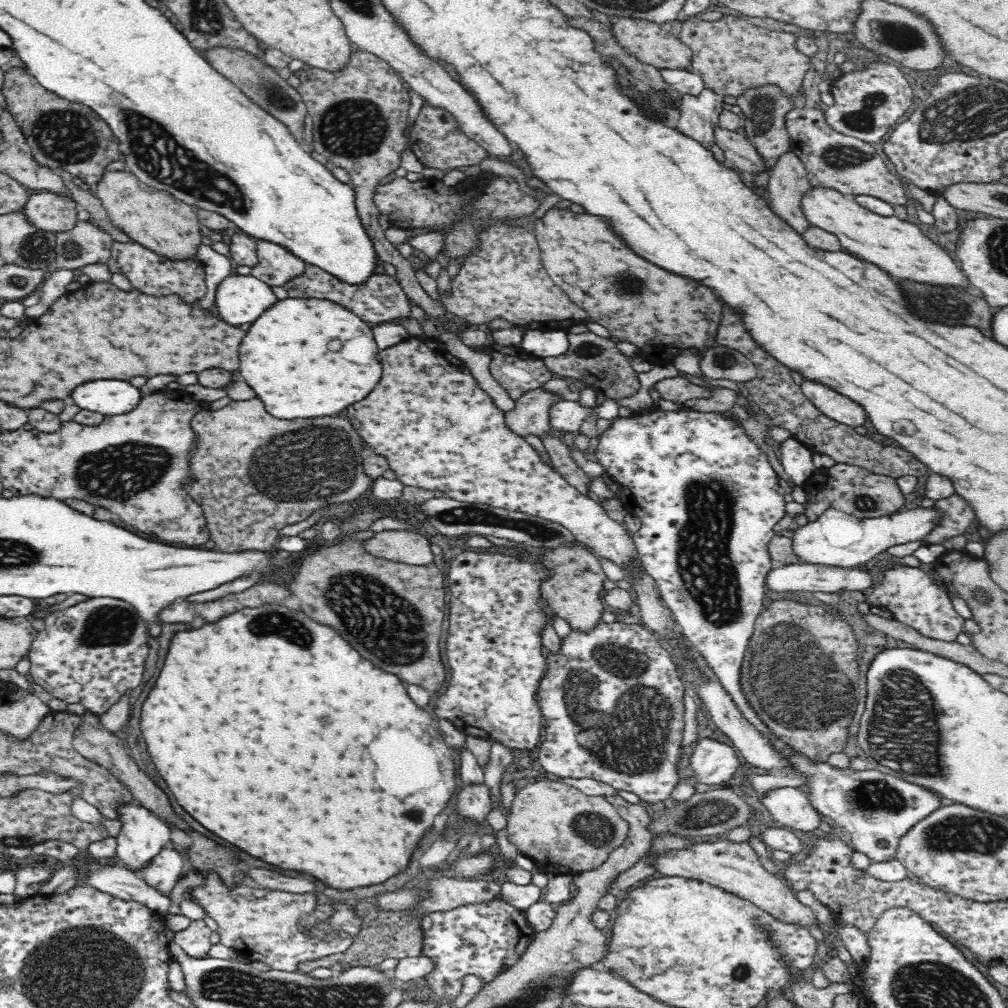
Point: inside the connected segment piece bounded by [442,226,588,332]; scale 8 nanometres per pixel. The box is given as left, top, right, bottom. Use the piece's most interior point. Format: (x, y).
(507, 280)

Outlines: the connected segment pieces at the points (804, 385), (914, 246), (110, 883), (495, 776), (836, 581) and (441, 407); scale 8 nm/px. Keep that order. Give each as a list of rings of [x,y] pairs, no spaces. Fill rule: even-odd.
[[[800,382],[800,388],[802,388],[802,394],[812,402],[814,408],[818,408],[822,416],[852,430],[866,424],[866,416],[862,416],[862,408],[858,408],[856,404],[850,404],[850,400],[844,400],[842,396],[808,382]]]
[[[812,188],[802,198],[802,208],[810,226],[836,234],[846,252],[886,268],[894,278],[908,278],[920,284],[944,288],[970,288],[968,274],[956,264],[956,260],[942,246],[938,246],[938,242],[932,242],[922,232],[922,228],[908,220],[900,220],[896,216],[880,216],[854,202],[850,196],[824,188]]]
[[[100,864],[88,866],[88,886],[94,886],[102,892],[108,892],[112,896],[118,896],[122,900],[138,902],[146,906],[150,912],[158,914],[160,918],[166,918],[170,908],[170,892],[162,892],[156,886],[148,884],[140,874],[128,872],[126,868],[106,868]]]
[[[494,742],[490,762],[488,762],[486,768],[484,768],[484,784],[488,786],[488,790],[490,790],[490,800],[492,800],[492,804],[494,804],[492,812],[486,816],[486,822],[492,826],[494,836],[496,836],[500,830],[506,830],[506,828],[508,828],[508,818],[506,818],[506,816],[502,814],[502,810],[500,810],[500,800],[502,800],[500,782],[502,782],[502,772],[504,772],[504,768],[508,768],[508,766],[512,764],[512,760],[514,760],[512,748],[508,748],[508,746],[502,744],[502,742]]]
[[[790,564],[790,566],[776,566],[774,572],[770,572],[768,588],[772,592],[864,592],[868,588],[878,588],[884,582],[874,582],[874,578],[868,572],[862,572],[858,568],[840,568],[840,566],[826,566],[826,564]]]
[[[410,338],[404,342],[398,342],[390,348],[382,348],[380,360],[382,360],[382,368],[384,368],[380,382],[362,402],[356,402],[348,408],[348,416],[350,416],[350,420],[354,420],[354,428],[364,438],[366,446],[376,454],[382,454],[390,462],[390,470],[396,472],[398,480],[402,480],[404,484],[410,484],[410,486],[422,486],[422,488],[430,488],[430,490],[440,488],[444,496],[460,500],[460,502],[486,504],[486,506],[494,506],[494,508],[516,510],[516,512],[526,512],[532,516],[548,518],[548,520],[558,522],[564,528],[572,530],[580,542],[590,546],[594,556],[606,558],[612,564],[620,566],[620,570],[626,572],[626,580],[630,582],[634,602],[638,604],[638,610],[640,610],[640,614],[638,614],[640,624],[662,640],[674,666],[678,666],[682,676],[692,684],[710,722],[718,728],[720,740],[732,744],[732,748],[736,752],[740,752],[746,758],[746,762],[750,762],[756,768],[764,768],[764,770],[780,768],[780,770],[790,772],[788,768],[784,768],[784,764],[778,760],[778,756],[770,750],[770,744],[766,744],[766,740],[752,728],[752,724],[748,724],[748,720],[736,708],[736,704],[732,702],[732,698],[728,696],[724,686],[706,670],[706,666],[696,656],[692,644],[684,638],[682,628],[674,618],[674,612],[662,600],[662,592],[658,590],[654,576],[650,576],[650,572],[644,568],[642,558],[636,548],[636,542],[634,542],[632,534],[626,530],[626,526],[620,524],[618,520],[614,520],[612,516],[608,516],[604,506],[582,496],[556,470],[548,468],[544,464],[544,460],[540,458],[540,454],[528,442],[516,438],[514,434],[510,434],[506,430],[506,426],[502,424],[502,412],[494,406],[492,398],[480,390],[478,382],[474,380],[474,376],[470,374],[466,364],[462,360],[458,360],[456,356],[452,356],[442,342],[426,340],[426,338]]]

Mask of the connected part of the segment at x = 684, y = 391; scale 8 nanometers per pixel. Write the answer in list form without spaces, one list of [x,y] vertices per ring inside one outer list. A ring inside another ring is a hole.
[[[680,376],[656,382],[652,388],[654,388],[654,392],[658,392],[660,400],[678,402],[678,404],[684,404],[688,400],[710,400],[714,396],[712,390],[692,384],[688,378],[680,378]]]

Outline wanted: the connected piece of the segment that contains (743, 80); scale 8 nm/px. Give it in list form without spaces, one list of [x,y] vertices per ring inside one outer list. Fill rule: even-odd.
[[[700,12],[682,24],[678,38],[694,52],[692,72],[698,72],[704,78],[706,88],[714,88],[722,96],[728,94],[738,98],[738,94],[742,96],[746,88],[760,86],[764,82],[774,82],[786,94],[796,96],[802,90],[802,80],[810,70],[810,56],[796,50],[794,34],[770,32],[736,16],[724,16],[718,22],[706,22],[702,20]]]

